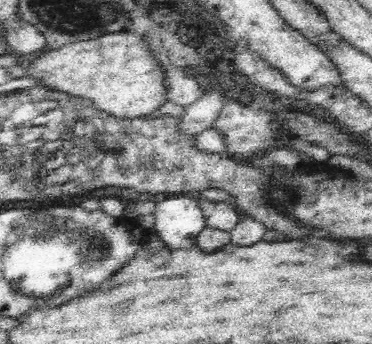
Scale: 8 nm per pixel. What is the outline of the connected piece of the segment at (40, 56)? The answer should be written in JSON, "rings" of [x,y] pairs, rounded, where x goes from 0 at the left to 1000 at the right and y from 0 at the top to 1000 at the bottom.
{"rings":[[[355,84],[280,99],[255,113],[191,119],[153,142],[102,145],[62,227],[132,267],[164,267],[239,297],[266,328],[320,349],[398,340],[444,299],[438,209],[395,145],[379,96]]]}

